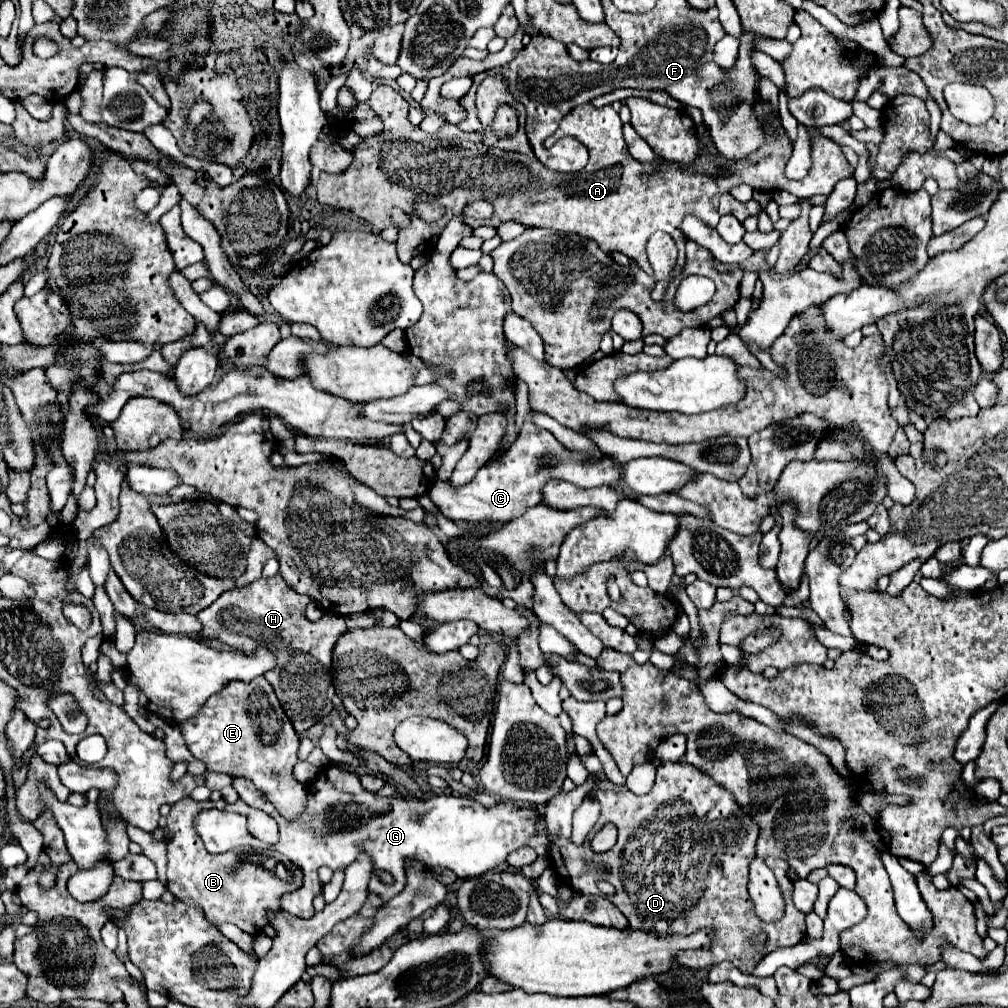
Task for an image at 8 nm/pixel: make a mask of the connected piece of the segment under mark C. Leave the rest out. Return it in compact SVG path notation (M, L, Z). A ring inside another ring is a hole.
M525 422L515 444L511 444L507 452L491 458L483 468L479 468L479 472L473 476L469 484L453 488L449 482L437 480L429 490L429 496L449 520L467 520L473 524L491 520L503 524L521 516L527 508L541 504L543 488L553 478L567 480L581 488L593 488L601 484L611 486L619 482L621 466L611 456L605 454L599 460L591 462L589 456L565 448L549 430Z

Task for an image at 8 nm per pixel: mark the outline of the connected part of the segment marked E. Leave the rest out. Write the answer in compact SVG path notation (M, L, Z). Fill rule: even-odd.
M265 678L225 684L221 692L207 700L199 716L189 720L187 726L183 722L181 734L191 754L205 762L207 770L249 778L287 820L297 820L305 812L307 790L295 784L295 780L287 780L287 772L291 772L297 762L299 736ZM279 772L283 772L283 776L279 776Z

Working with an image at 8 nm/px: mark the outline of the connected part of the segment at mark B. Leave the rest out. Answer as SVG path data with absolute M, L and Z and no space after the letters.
M183 798L171 806L171 812L167 816L167 828L175 832L173 840L167 842L169 852L169 864L167 864L167 890L181 898L183 902L199 906L207 920L213 926L221 924L235 924L243 932L255 936L259 930L269 926L271 912L281 910L281 896L291 894L303 886L303 872L291 864L287 866L293 874L293 880L281 880L275 876L273 870L265 870L263 866L255 866L253 870L245 870L247 866L235 864L237 854L209 854L195 832L195 816L201 810L218 809L225 810L227 803L221 799L195 802L191 798Z

